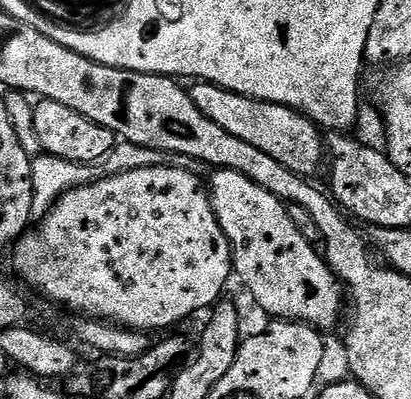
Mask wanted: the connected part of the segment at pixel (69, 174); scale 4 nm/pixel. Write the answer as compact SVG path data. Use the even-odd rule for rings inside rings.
M123 141L115 144L108 152L108 156L104 156L98 162L89 162L88 164L80 164L76 160L60 160L60 156L52 156L45 152L39 153L39 155L39 158L37 155L32 161L32 192L34 193L32 215L34 216L46 215L54 207L55 202L70 190L111 178L117 174L136 172L140 168L160 168L161 166L185 170L188 166L187 159L182 158L179 154L164 152L156 148L144 148L140 144Z

